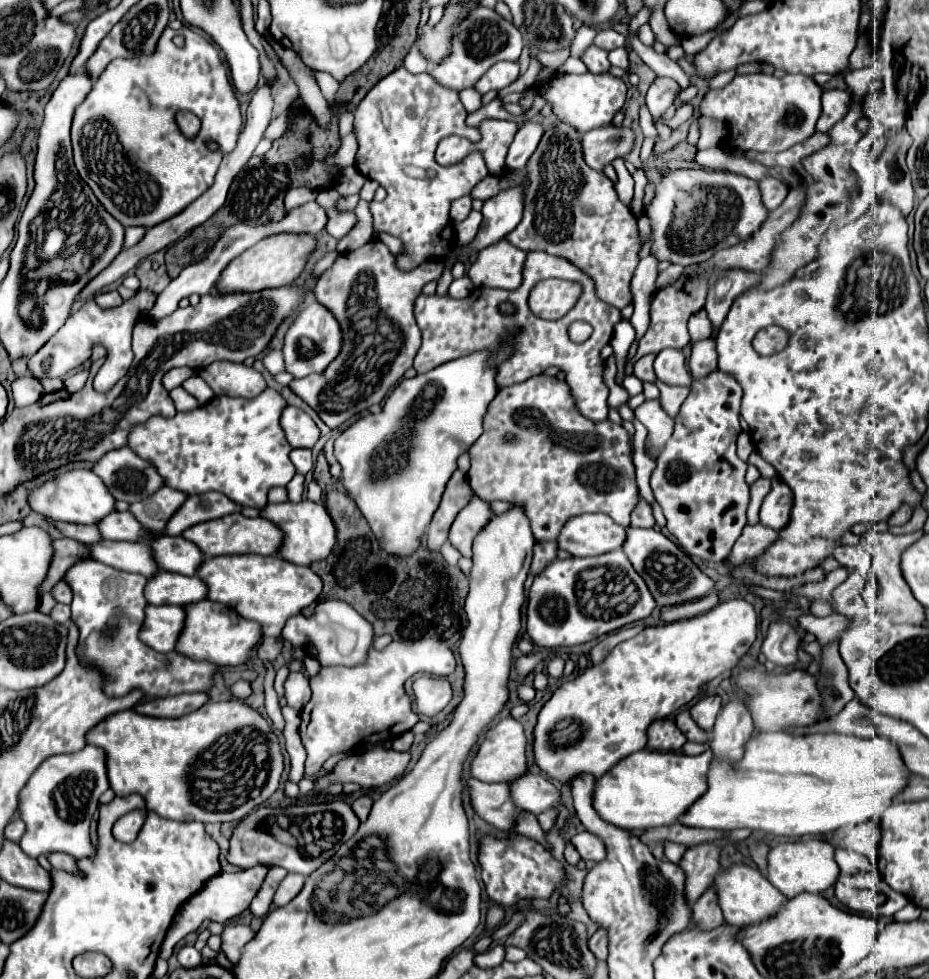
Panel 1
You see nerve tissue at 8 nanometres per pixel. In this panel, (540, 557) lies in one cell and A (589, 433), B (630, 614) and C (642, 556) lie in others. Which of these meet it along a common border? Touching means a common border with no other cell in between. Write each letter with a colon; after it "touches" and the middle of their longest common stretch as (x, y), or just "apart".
A: touches (546, 541)
B: touches (546, 567)
C: apart

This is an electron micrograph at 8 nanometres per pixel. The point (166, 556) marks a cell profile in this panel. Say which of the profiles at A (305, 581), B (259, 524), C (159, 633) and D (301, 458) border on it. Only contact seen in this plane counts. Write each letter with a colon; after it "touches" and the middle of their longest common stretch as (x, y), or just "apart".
A: touches (198, 566)
B: touches (194, 544)
C: apart
D: apart

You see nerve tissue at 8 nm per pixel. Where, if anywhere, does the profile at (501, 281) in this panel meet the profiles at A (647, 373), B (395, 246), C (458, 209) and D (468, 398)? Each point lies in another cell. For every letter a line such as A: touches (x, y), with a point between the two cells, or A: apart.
A: apart
B: apart
C: apart
D: apart

